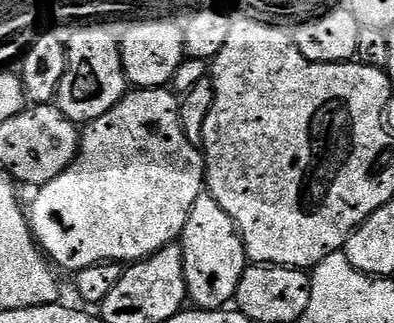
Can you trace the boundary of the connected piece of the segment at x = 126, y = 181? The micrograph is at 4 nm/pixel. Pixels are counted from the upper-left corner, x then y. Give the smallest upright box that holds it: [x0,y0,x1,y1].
[30,87,205,274]

